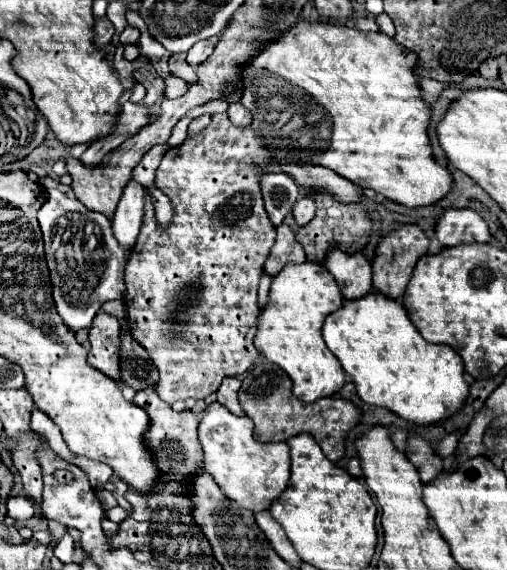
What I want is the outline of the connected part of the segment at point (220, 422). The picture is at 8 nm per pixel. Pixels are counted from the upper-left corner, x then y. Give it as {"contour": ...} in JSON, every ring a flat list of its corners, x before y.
{"contour":[[239,378,223,380,223,384,217,390,217,402,209,404,207,410,203,412,199,424,199,442,205,452,205,460,203,460,205,470,219,484,223,494,229,500,237,502,241,508,247,508,253,514,257,514,261,510,269,510,271,504,279,498,279,494,287,488,289,474,291,474,289,472,291,456,289,456,287,442,273,442,271,446,263,446,255,442,253,422,251,418,243,416,245,412,237,400,239,388,241,388]]}

